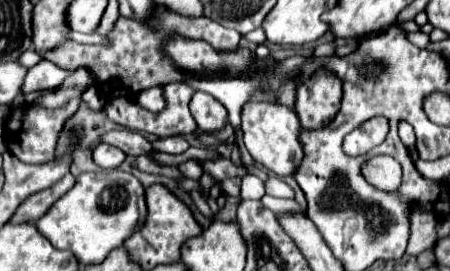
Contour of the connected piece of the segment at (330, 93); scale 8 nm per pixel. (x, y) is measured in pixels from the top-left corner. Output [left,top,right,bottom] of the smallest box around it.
[296,73,342,129]

